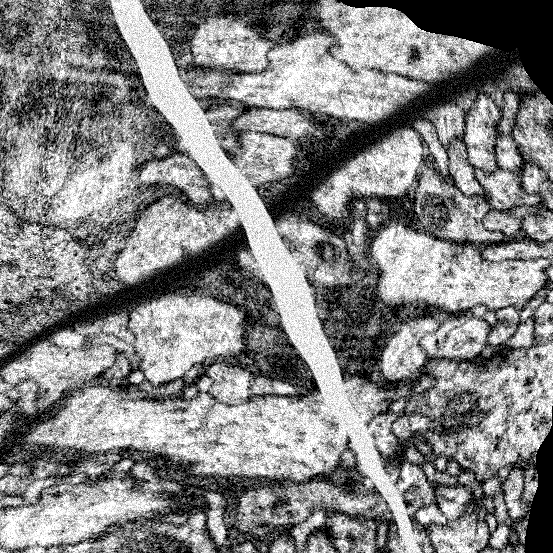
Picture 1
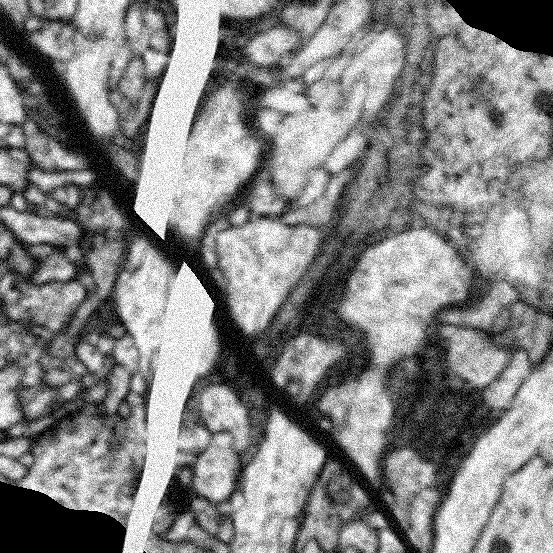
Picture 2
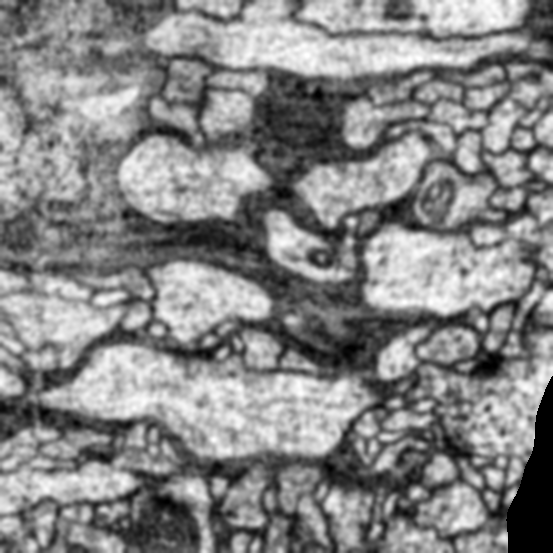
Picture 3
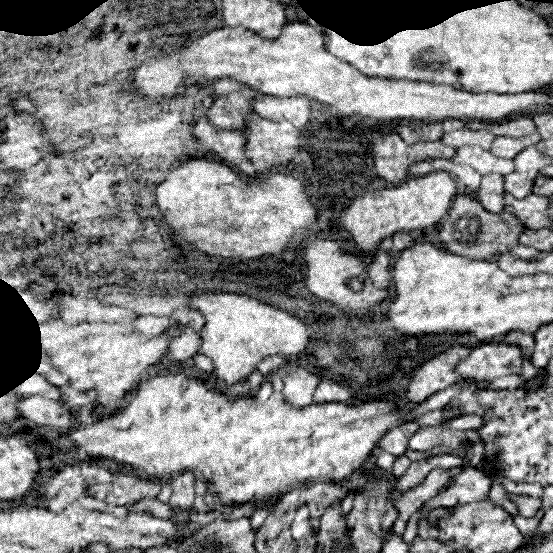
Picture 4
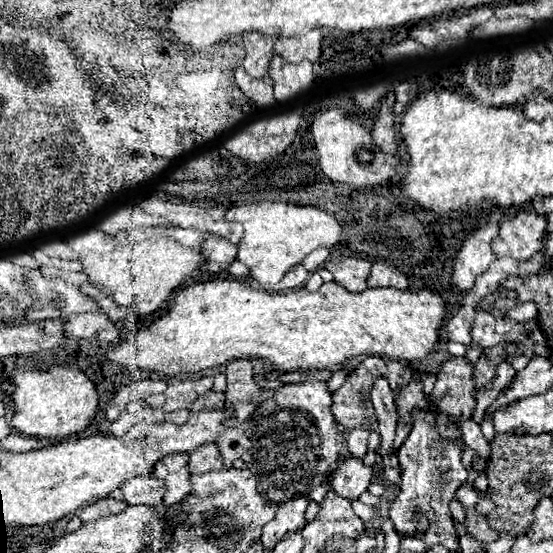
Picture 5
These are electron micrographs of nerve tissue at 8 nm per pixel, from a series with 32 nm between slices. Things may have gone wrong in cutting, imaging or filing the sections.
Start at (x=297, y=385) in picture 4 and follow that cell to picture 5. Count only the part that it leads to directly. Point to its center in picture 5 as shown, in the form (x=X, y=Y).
(x=350, y=273)

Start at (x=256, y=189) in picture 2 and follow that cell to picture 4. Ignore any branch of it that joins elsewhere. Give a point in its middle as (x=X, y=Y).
(x=186, y=345)

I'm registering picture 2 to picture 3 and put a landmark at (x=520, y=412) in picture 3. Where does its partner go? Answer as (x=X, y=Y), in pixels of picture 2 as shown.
(x=72, y=495)

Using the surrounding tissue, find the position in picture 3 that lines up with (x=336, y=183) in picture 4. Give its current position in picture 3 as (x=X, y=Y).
(x=291, y=150)

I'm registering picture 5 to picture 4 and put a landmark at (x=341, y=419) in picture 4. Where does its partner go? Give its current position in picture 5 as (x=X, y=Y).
(x=402, y=304)

